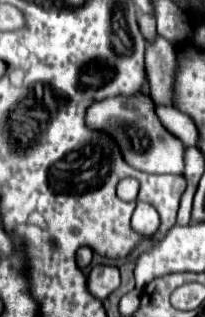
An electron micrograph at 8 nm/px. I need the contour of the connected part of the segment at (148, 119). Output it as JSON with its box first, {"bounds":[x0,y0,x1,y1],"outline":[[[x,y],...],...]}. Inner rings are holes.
{"bounds":[85,97,185,173],"outline":[[[109,97],[95,101],[87,109],[85,125],[93,131],[103,131],[107,133],[119,147],[123,159],[147,173],[183,173],[183,151],[185,145],[173,137],[165,127],[159,123],[155,111],[153,111],[153,101],[149,97]]]}

